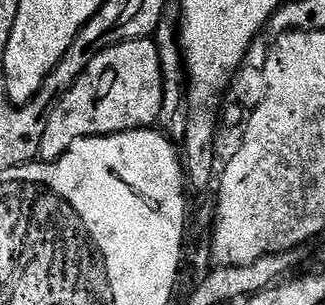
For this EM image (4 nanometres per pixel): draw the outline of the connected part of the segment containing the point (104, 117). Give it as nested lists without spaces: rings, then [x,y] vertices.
[[[136,33],[126,35],[117,41],[111,41],[97,49],[93,57],[89,57],[78,74],[74,74],[72,81],[56,95],[53,103],[47,111],[45,119],[45,133],[41,138],[38,158],[50,161],[59,154],[63,148],[73,141],[73,137],[84,135],[87,131],[97,131],[103,128],[118,127],[131,120],[144,118],[151,106],[157,103],[157,96],[161,91],[160,66],[157,62],[156,48],[146,34]]]

